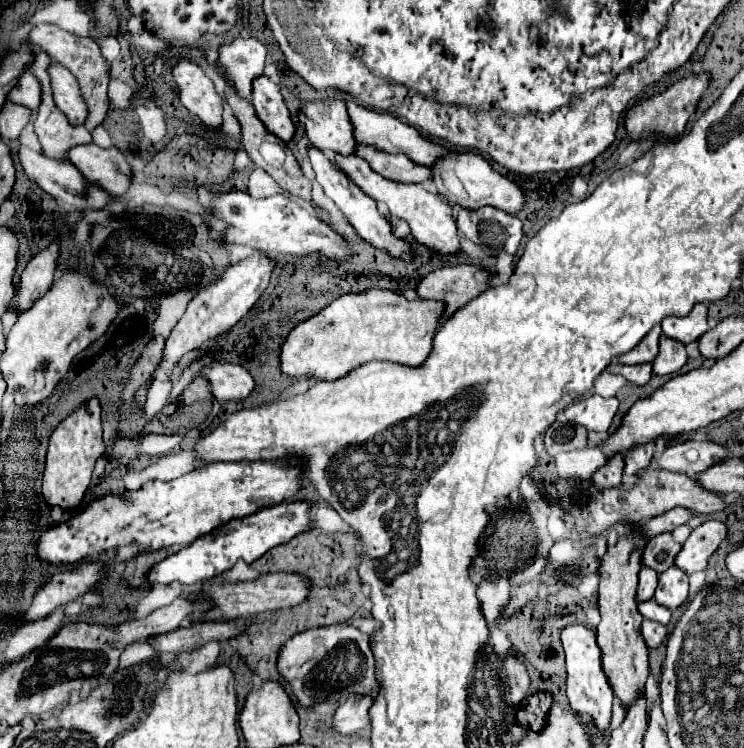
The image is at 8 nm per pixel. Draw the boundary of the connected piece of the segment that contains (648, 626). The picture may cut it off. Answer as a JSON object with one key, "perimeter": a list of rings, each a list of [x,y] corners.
{"perimeter":[[[643,620],[641,634],[643,634],[643,638],[645,638],[649,648],[657,648],[667,638],[667,628],[663,624],[657,624],[657,622],[651,622],[651,620]]]}

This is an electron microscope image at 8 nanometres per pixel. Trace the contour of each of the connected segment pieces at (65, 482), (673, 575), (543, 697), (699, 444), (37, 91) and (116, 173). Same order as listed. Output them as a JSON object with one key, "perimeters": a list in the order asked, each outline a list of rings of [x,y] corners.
{"perimeters":[[[[89,398],[83,406],[79,406],[73,414],[69,414],[51,434],[47,464],[43,472],[43,500],[49,506],[75,508],[83,500],[85,490],[91,482],[91,472],[95,460],[105,452],[105,444],[101,438],[101,418],[99,418],[99,400]]],[[[673,566],[659,576],[659,584],[657,584],[653,600],[669,610],[675,610],[687,600],[687,592],[689,592],[687,574]]],[[[539,692],[525,698],[517,710],[517,722],[539,732],[541,728],[545,728],[545,720],[551,710],[551,704],[553,704],[553,696],[549,692]]],[[[687,440],[681,444],[667,446],[655,458],[655,462],[661,470],[695,476],[697,472],[717,464],[723,458],[727,458],[727,450],[723,446],[707,440]]],[[[23,72],[21,80],[9,92],[7,100],[13,102],[13,104],[21,104],[21,106],[25,106],[29,110],[37,110],[37,106],[41,102],[41,88],[39,88],[37,78],[31,72]]],[[[95,144],[75,146],[69,160],[87,176],[87,180],[113,196],[123,196],[133,178],[133,168],[119,148],[99,148]]]]}

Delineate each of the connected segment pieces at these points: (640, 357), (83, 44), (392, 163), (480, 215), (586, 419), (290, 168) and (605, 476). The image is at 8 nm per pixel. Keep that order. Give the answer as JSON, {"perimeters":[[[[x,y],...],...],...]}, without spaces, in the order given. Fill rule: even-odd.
{"perimeters":[[[[657,324],[657,328],[653,328],[649,332],[649,336],[645,336],[645,340],[641,340],[641,344],[637,344],[637,348],[633,348],[633,352],[619,356],[617,362],[619,364],[645,364],[645,362],[655,360],[655,356],[659,352],[659,336],[661,336],[661,326]]],[[[33,24],[33,28],[29,30],[27,34],[27,44],[33,44],[33,46],[39,46],[43,52],[49,54],[51,60],[55,60],[57,64],[65,66],[79,82],[81,86],[81,94],[83,94],[83,100],[87,104],[87,120],[85,120],[85,128],[93,130],[97,124],[103,122],[105,118],[105,112],[109,108],[109,98],[107,98],[107,64],[105,64],[105,58],[101,56],[99,52],[99,46],[95,44],[93,38],[83,38],[83,36],[75,36],[71,32],[65,32],[57,26],[51,26],[51,24]]],[[[357,144],[357,156],[369,162],[369,166],[381,176],[397,182],[415,182],[421,184],[431,178],[429,168],[421,164],[413,164],[407,156],[389,156],[387,152],[377,152],[377,148],[369,148],[367,144]]],[[[483,206],[477,210],[463,208],[459,212],[457,226],[489,256],[495,256],[499,252],[515,254],[523,238],[521,220],[493,206]]],[[[591,394],[571,406],[565,408],[565,416],[587,430],[607,432],[617,414],[619,402],[617,398],[603,398],[599,394]]],[[[227,88],[225,94],[227,94],[227,104],[229,104],[229,108],[233,110],[233,116],[235,116],[235,118],[239,120],[239,124],[241,124],[241,130],[243,130],[243,146],[245,146],[249,158],[253,160],[253,164],[259,166],[259,168],[263,168],[267,174],[271,174],[271,178],[273,178],[285,192],[289,192],[289,194],[293,194],[293,196],[297,196],[297,198],[303,198],[305,202],[309,202],[309,204],[315,206],[315,202],[313,202],[313,198],[311,198],[311,180],[307,180],[307,178],[303,176],[303,172],[301,172],[301,168],[299,168],[299,162],[295,160],[295,156],[293,156],[291,150],[289,150],[289,158],[285,158],[287,144],[285,144],[283,140],[277,140],[277,136],[273,136],[273,134],[265,128],[265,124],[261,124],[261,120],[257,120],[255,108],[253,108],[253,104],[251,104],[247,98],[237,96],[231,88]]],[[[613,456],[613,460],[607,460],[607,464],[595,470],[593,482],[599,488],[613,488],[621,484],[621,474],[623,474],[623,456]]]]}

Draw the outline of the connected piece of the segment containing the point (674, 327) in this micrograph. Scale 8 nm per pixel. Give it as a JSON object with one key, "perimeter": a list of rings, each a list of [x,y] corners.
{"perimeter":[[[695,304],[693,312],[685,318],[677,318],[677,316],[669,316],[661,322],[663,326],[663,334],[679,340],[683,344],[695,342],[699,336],[703,336],[709,326],[707,326],[707,304]]]}

